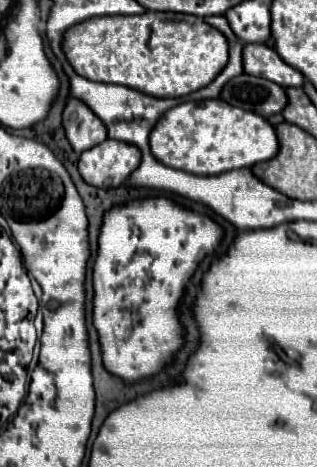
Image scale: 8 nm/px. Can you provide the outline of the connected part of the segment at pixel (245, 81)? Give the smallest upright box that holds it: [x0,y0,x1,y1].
[221,74,289,118]

